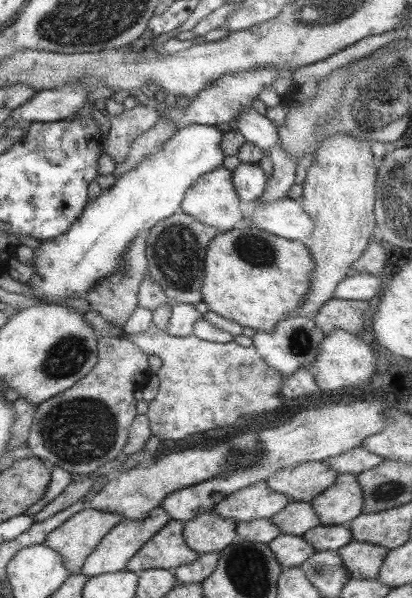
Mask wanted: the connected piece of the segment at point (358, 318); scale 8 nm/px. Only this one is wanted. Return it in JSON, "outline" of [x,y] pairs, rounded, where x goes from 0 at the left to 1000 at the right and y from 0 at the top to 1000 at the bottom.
{"outline":[[[803,498],[779,510],[757,537],[786,559],[813,552],[871,557],[886,517],[896,517],[891,503]]]}

